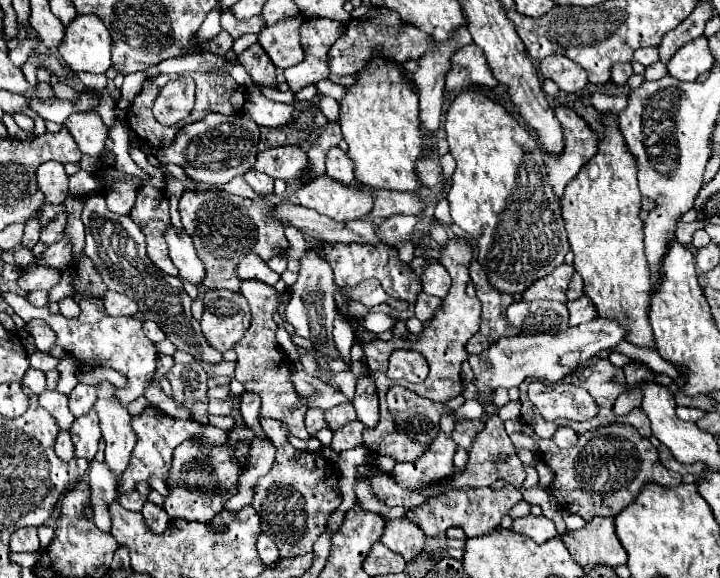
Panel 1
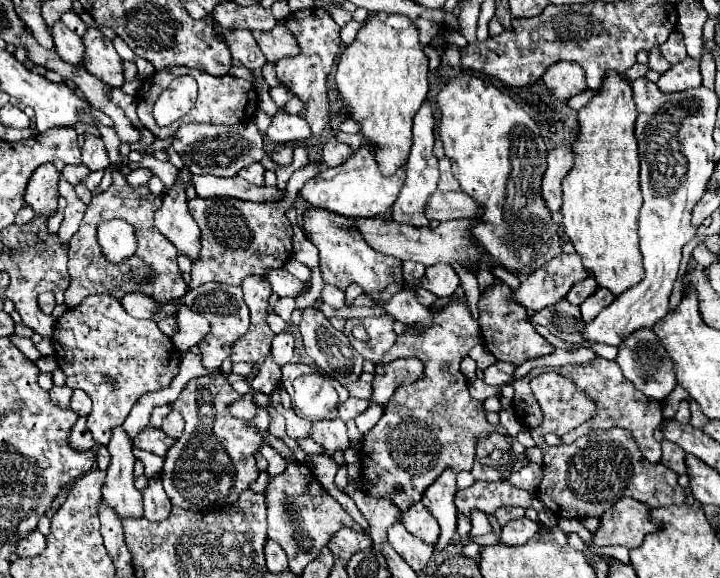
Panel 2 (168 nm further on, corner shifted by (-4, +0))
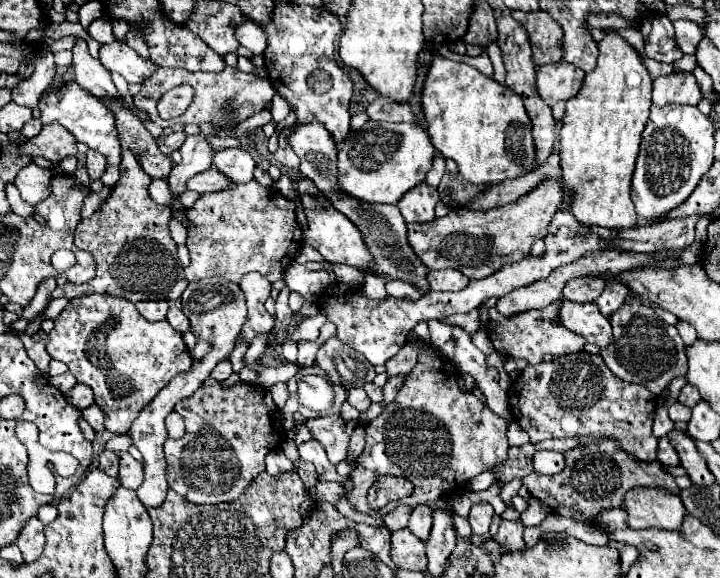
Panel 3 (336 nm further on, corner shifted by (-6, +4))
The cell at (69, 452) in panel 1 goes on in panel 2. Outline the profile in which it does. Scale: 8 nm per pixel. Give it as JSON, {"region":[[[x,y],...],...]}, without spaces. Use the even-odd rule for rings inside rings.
{"region":[[[80,417],[74,423],[74,427],[70,431],[70,437],[68,437],[68,443],[74,451],[90,451],[96,445],[90,431],[88,431],[88,427],[86,427],[86,417]]]}

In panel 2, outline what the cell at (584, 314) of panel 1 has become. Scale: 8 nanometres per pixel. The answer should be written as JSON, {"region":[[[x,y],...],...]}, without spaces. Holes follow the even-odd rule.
{"region":[[[596,289],[596,291],[580,305],[582,321],[584,321],[584,323],[590,323],[590,321],[592,321],[604,307],[608,307],[612,301],[614,301],[614,295],[610,295],[610,291]]]}

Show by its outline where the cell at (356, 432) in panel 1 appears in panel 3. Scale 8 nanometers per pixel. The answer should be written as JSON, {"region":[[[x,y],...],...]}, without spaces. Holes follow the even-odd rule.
{"region":[[[396,375],[396,377],[388,377],[386,385],[384,385],[384,403],[392,403],[398,395],[398,389],[404,385],[406,375]]]}

